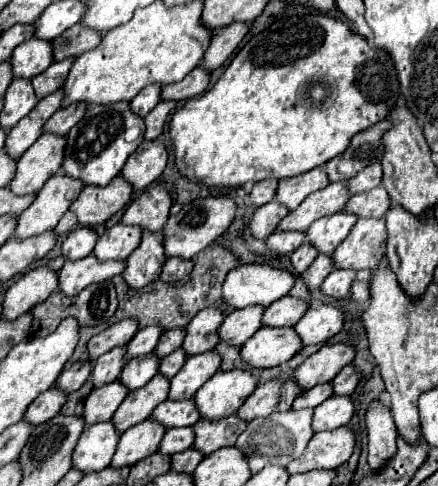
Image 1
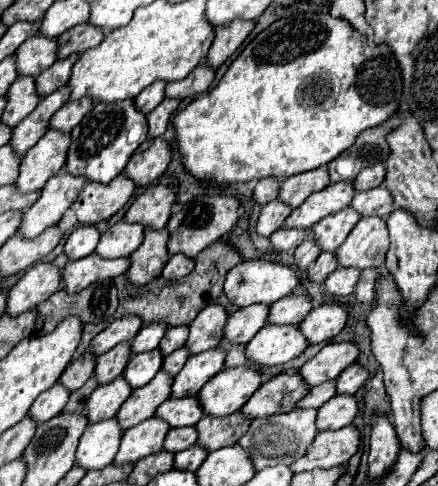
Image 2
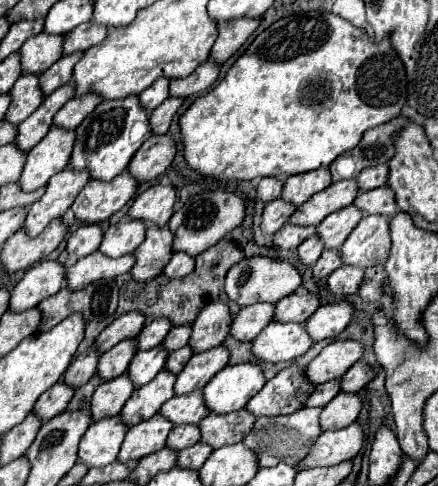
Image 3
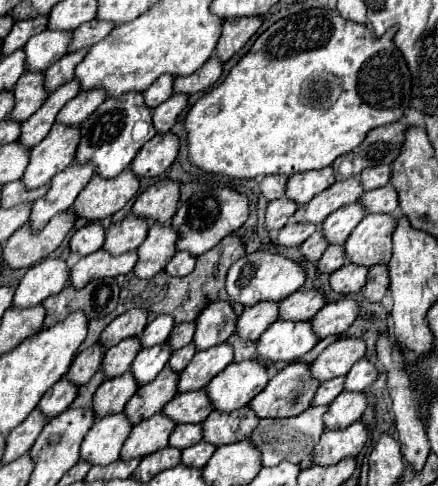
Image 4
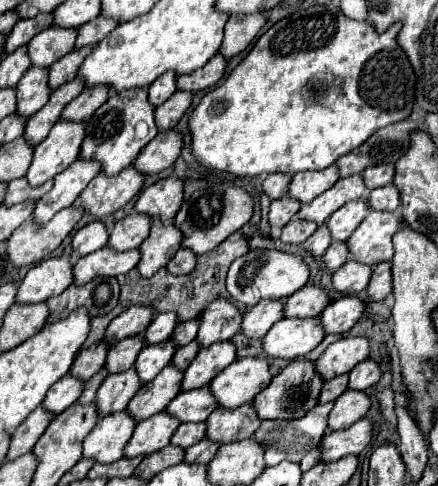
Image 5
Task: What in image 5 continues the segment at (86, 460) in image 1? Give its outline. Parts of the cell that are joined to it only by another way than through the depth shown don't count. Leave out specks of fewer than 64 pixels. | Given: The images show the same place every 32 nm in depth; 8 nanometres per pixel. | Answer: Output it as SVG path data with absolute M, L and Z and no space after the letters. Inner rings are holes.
M126 410L100 418L84 440L82 458L90 458L98 464L112 464L120 460L134 426L136 422Z

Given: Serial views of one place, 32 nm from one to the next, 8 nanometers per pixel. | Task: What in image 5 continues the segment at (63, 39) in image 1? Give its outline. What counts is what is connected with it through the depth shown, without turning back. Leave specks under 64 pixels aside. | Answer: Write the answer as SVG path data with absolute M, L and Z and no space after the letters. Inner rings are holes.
M96 18L96 20L90 20L88 24L82 24L78 28L78 34L76 34L76 42L74 42L74 48L84 48L84 46L94 46L98 44L104 36L110 34L110 30L114 30L118 26L116 20L108 20L108 18Z

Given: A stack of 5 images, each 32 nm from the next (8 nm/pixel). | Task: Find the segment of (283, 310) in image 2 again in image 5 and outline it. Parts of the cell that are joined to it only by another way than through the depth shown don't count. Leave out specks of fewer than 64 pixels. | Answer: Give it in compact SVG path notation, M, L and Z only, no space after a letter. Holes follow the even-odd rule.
M304 286L286 298L284 316L286 318L314 318L326 308L328 302L330 302L330 296L326 290Z

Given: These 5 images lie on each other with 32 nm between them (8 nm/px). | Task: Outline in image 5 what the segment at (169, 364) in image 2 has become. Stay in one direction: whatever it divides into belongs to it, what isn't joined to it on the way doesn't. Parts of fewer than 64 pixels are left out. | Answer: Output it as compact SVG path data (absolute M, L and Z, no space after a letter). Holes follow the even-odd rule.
M190 342L190 344L182 346L182 348L178 348L176 354L174 354L174 358L172 358L172 364L174 364L178 370L188 368L188 364L194 360L194 356L198 354L198 350L200 350L200 348L198 348L196 342Z

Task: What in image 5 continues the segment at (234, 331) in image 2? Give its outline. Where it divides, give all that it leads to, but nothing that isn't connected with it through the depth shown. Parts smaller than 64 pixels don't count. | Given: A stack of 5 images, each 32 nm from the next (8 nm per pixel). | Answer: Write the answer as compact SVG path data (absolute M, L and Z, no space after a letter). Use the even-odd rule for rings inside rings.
M262 300L256 306L248 308L242 314L240 332L246 338L262 338L268 332L268 328L272 328L274 322L284 318L282 306L284 306L284 300Z

